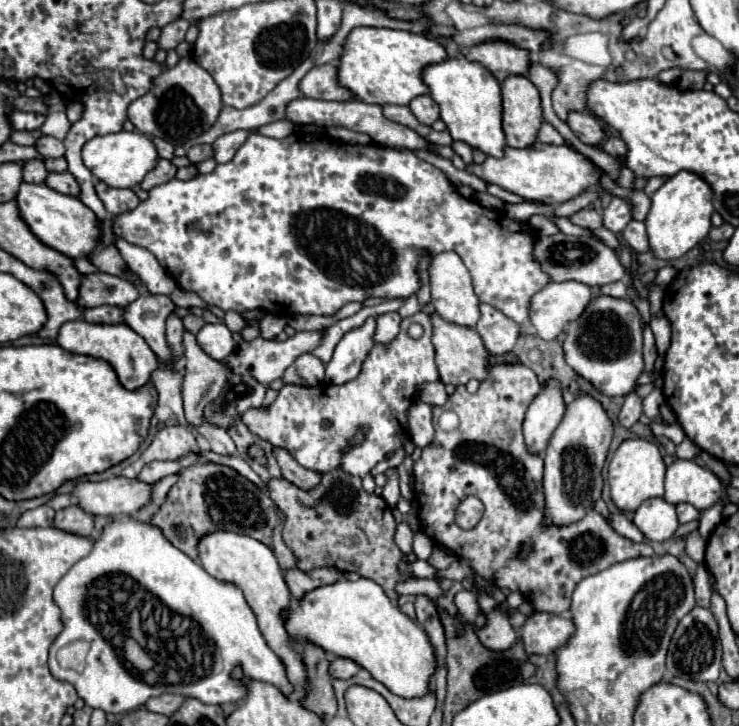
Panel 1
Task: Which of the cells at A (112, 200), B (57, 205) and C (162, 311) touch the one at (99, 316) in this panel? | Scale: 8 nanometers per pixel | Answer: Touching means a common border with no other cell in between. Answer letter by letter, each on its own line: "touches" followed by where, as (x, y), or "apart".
A: apart
B: apart
C: touches (121, 314)

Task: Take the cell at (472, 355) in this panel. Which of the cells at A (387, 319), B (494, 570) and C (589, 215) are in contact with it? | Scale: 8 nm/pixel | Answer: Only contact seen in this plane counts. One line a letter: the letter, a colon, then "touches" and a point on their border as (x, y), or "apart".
A: apart
B: touches (486, 376)
C: apart

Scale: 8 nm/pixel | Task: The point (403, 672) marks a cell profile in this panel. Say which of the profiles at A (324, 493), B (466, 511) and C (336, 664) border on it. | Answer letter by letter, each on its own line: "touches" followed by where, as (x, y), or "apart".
A: touches (381, 588)
B: apart
C: touches (350, 659)

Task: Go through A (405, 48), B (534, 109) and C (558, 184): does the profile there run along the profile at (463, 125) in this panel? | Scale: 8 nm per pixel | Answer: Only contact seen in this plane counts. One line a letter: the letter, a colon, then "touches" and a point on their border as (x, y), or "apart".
A: touches (430, 64)
B: touches (501, 114)
C: touches (496, 156)

